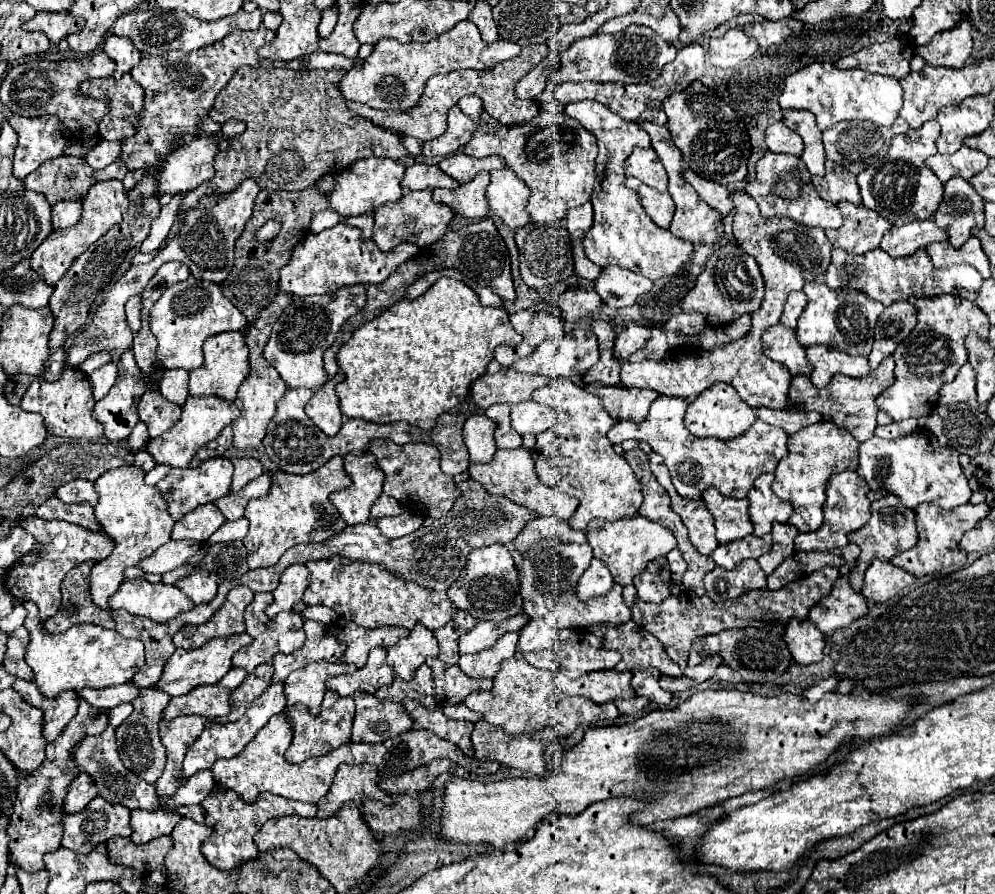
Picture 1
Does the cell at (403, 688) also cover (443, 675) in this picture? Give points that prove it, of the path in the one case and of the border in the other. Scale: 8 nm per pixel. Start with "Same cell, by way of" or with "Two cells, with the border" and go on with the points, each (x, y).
Two cells, with the border (426, 663), (432, 669), (432, 676), (434, 681), (434, 700), (436, 701), (437, 707)

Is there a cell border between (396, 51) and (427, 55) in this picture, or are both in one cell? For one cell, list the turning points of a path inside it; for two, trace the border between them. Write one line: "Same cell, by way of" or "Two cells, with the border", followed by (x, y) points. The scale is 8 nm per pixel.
Same cell, by way of (412, 61)

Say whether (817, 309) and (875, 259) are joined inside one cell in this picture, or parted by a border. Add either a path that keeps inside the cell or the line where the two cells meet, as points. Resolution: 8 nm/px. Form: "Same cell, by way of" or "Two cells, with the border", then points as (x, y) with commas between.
Two cells, with the border (823, 279), (833, 289), (854, 289), (858, 290), (858, 292), (865, 292), (866, 296), (877, 300), (885, 307)

